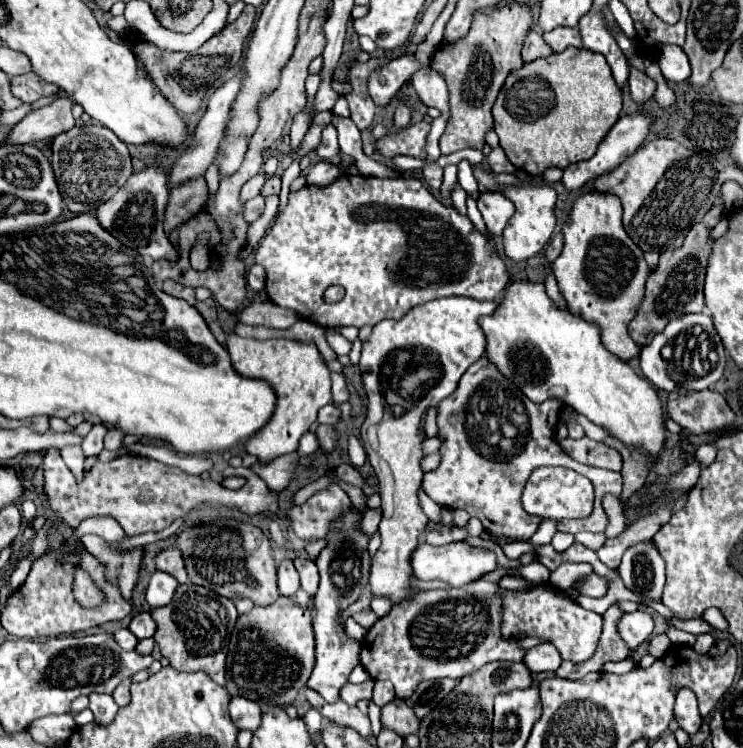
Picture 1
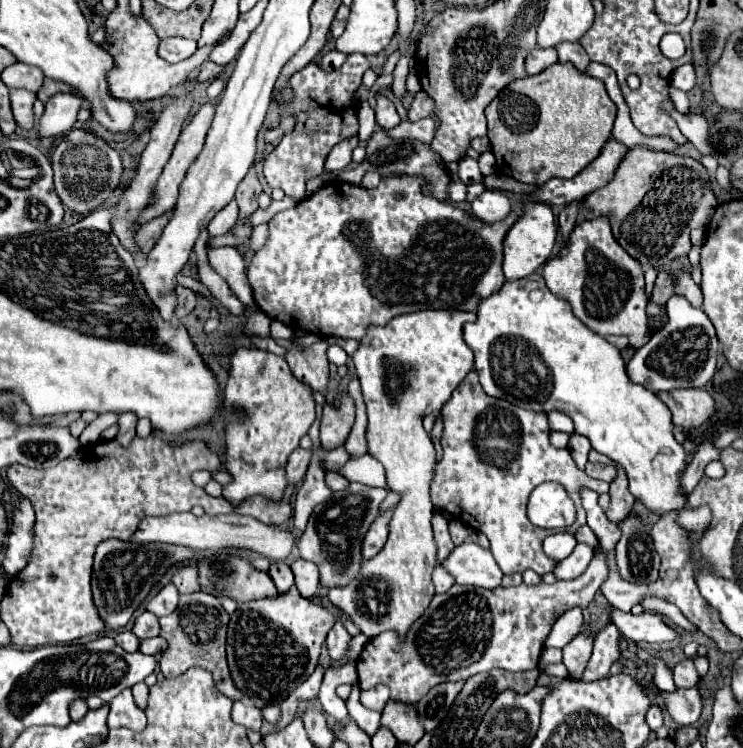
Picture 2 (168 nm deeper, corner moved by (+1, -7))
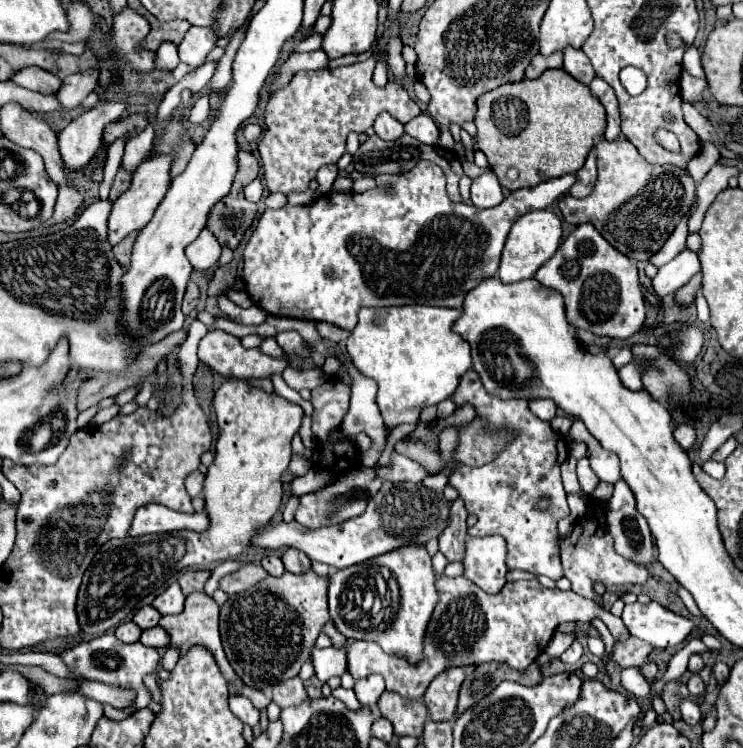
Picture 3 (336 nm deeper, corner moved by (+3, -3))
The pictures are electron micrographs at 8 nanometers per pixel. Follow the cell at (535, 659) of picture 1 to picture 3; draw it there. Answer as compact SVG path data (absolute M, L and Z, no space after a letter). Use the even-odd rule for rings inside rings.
M554 633L548 647L544 649L544 653L550 657L560 657L574 641L576 641L576 637L572 633Z

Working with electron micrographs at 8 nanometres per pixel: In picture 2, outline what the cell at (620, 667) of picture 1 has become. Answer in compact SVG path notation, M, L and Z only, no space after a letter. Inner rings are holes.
M655 687L655 691L662 695L666 709L670 713L670 717L674 719L674 723L678 727L686 727L686 725L694 725L700 717L702 711L702 699L696 687L690 689L676 689L672 693L659 691Z

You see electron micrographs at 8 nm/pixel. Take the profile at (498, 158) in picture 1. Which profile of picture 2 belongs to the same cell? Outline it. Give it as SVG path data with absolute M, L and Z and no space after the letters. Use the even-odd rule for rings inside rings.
M490 151L482 153L480 159L478 159L478 163L480 163L480 171L482 171L484 175L492 175L492 173L494 173L494 155L492 155Z

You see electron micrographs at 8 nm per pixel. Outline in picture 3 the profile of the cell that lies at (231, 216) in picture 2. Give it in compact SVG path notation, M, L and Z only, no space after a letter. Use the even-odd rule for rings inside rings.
M204 229L198 235L198 239L186 247L186 257L188 257L188 261L192 263L194 269L204 271L204 269L212 267L218 261L220 245L218 245L216 237L210 231Z

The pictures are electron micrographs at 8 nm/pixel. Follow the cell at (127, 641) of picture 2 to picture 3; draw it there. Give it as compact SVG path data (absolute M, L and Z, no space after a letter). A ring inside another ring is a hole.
M124 621L116 627L116 637L124 643L136 643L140 639L140 633L142 633L142 629L136 627L134 621Z

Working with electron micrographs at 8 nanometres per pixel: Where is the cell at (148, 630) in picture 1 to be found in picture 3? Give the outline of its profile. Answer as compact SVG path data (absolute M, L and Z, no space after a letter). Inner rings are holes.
M144 605L136 615L134 615L134 623L138 625L138 627L142 627L142 629L150 629L150 627L156 627L158 625L158 621L160 621L160 613L152 607L152 605Z

